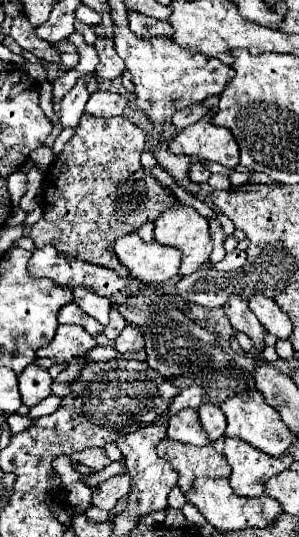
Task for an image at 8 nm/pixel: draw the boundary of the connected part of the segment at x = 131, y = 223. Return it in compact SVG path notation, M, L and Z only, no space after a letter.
M82 115L76 135L64 145L64 151L56 157L52 167L46 171L42 181L42 199L44 199L44 217L32 225L30 237L36 249L44 245L58 247L60 253L68 255L74 261L92 263L98 267L112 269L116 275L131 279L130 273L122 267L114 252L114 241L120 235L134 233L142 223L154 221L168 207L176 205L176 197L158 185L156 179L144 171L140 165L140 155L144 151L144 131L140 131L126 117L92 117Z

